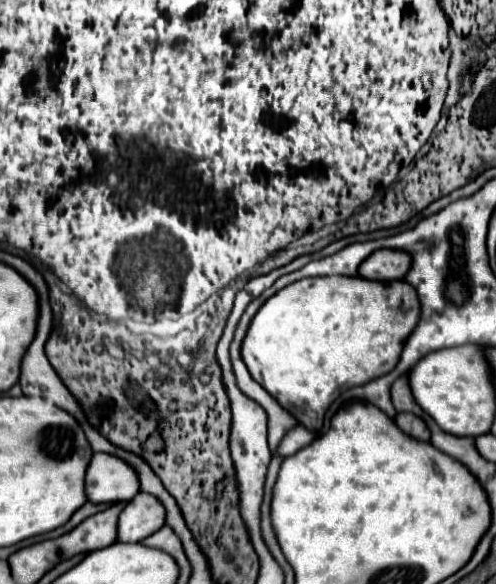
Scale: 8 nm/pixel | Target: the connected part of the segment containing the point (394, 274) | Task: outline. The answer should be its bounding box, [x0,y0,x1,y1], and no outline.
[359,250,409,282]

